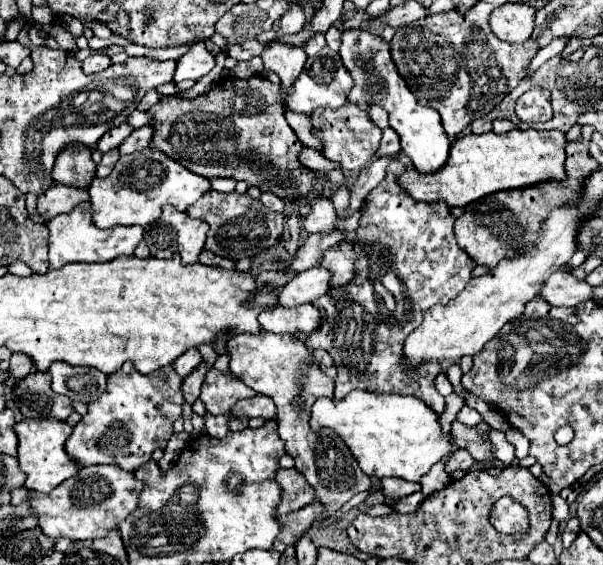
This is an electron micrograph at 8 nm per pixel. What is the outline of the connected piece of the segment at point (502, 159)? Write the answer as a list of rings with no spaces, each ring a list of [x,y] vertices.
[[[514,129],[504,135],[492,131],[482,135],[458,137],[450,149],[448,163],[440,173],[418,173],[414,167],[398,177],[404,187],[418,201],[444,201],[450,207],[466,207],[468,203],[486,197],[490,193],[506,189],[526,189],[528,185],[540,185],[546,181],[564,181],[566,177],[566,145],[568,139],[562,131],[534,131]]]

